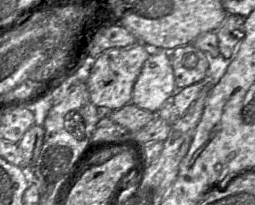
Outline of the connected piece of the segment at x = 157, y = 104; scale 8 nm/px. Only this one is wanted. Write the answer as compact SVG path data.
M151 49L151 55L143 64L132 90L131 102L137 107L157 113L164 103L168 99L171 99L177 90L171 64L173 52L174 49Z

